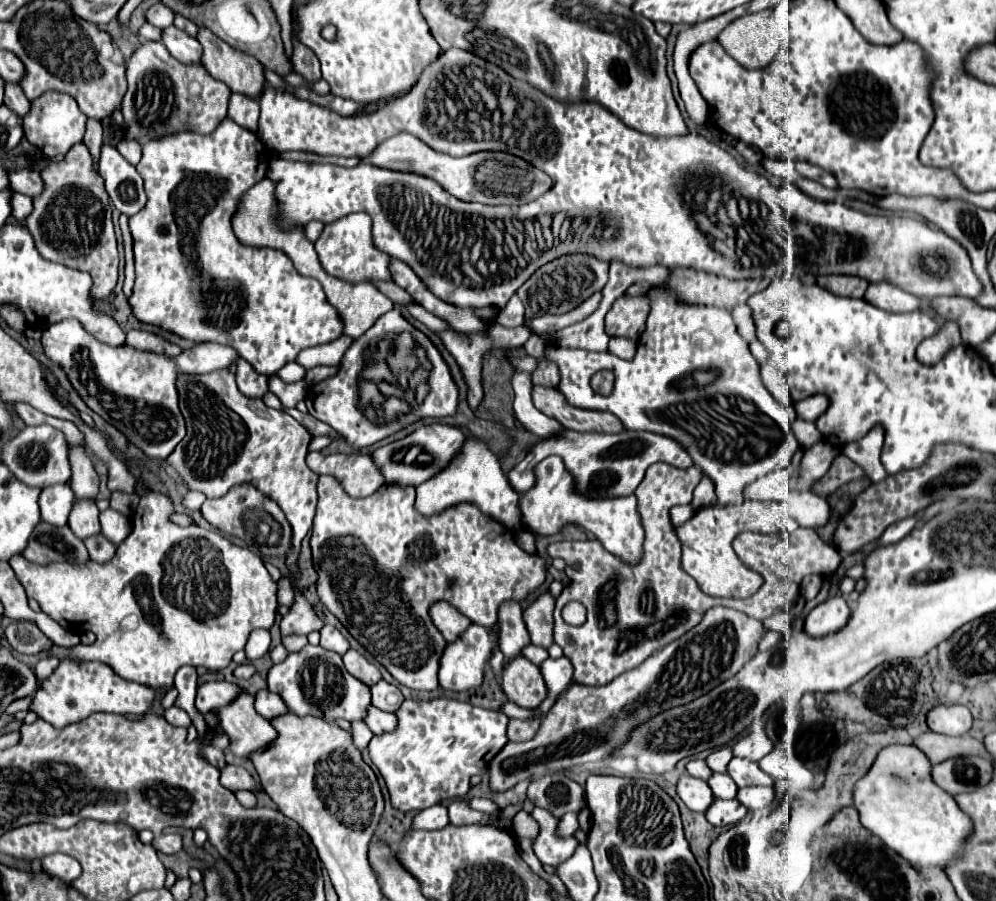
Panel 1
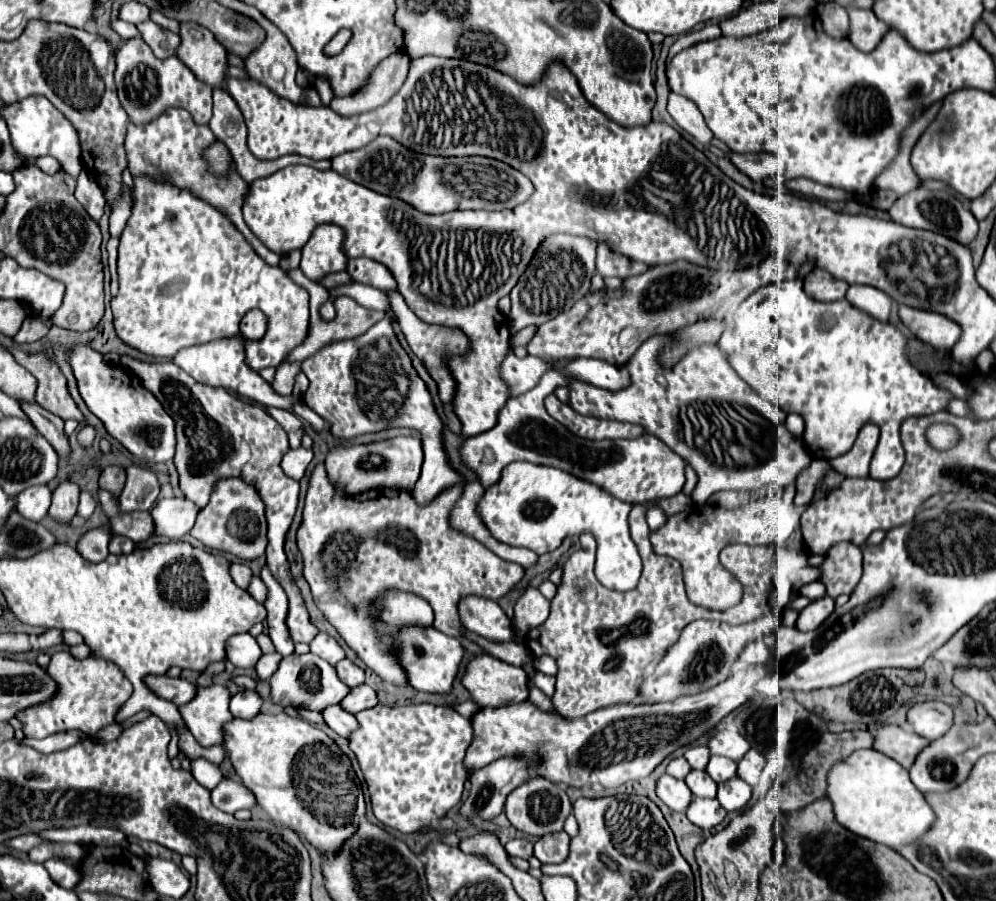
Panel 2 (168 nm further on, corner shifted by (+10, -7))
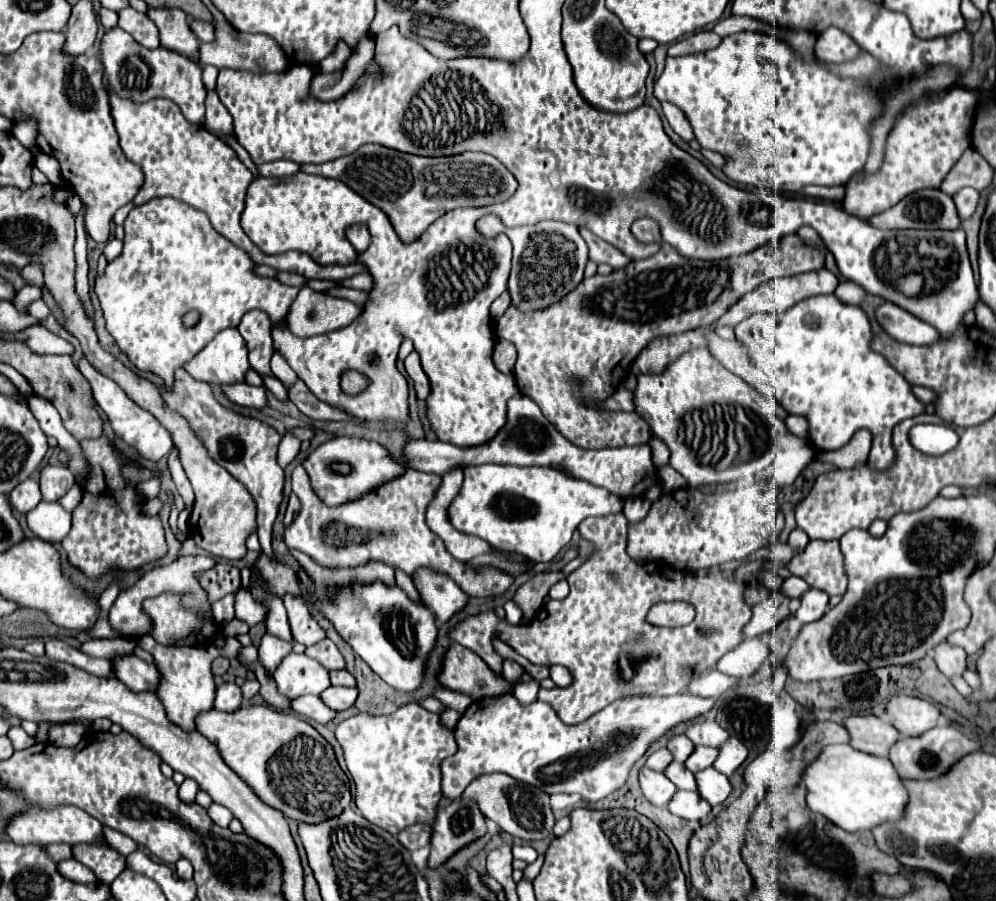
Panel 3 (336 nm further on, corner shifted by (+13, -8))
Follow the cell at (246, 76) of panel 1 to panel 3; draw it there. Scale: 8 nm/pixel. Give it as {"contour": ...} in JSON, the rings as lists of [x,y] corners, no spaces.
{"contour":[[[148,9],[148,17],[158,25],[162,33],[162,47],[186,55],[194,63],[200,63],[200,41],[194,35],[188,15],[178,9]]]}

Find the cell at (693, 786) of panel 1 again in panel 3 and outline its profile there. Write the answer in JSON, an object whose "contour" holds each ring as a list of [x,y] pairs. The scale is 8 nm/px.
{"contour":[[[648,767],[640,771],[640,787],[642,787],[644,797],[658,807],[666,807],[676,793],[674,783],[664,773],[650,771]]]}

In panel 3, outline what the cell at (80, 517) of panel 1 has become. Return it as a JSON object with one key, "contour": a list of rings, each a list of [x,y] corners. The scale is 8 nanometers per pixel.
{"contour":[[[46,465],[40,473],[40,491],[44,501],[58,501],[76,483],[66,467]]]}

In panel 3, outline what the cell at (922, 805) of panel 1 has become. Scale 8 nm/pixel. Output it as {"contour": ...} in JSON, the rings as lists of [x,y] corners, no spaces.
{"contour":[[[830,745],[806,771],[802,783],[808,789],[808,807],[824,815],[844,831],[872,831],[884,823],[896,823],[904,817],[908,791],[890,759],[862,753],[850,745]]]}

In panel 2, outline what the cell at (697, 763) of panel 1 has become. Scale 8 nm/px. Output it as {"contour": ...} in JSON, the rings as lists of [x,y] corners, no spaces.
{"contour":[[[679,756],[679,758],[673,758],[673,760],[667,764],[667,770],[665,770],[665,772],[667,772],[669,776],[675,776],[675,778],[685,778],[689,770],[691,770],[691,768],[689,768],[689,764],[685,762],[685,758]]]}

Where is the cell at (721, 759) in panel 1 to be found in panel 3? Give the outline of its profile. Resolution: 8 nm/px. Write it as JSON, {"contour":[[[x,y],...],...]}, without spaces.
{"contour":[[[676,735],[674,739],[670,739],[668,749],[670,749],[670,753],[674,755],[674,759],[676,759],[678,763],[684,763],[684,761],[692,755],[694,743],[690,743],[690,739],[688,739],[686,735]]]}

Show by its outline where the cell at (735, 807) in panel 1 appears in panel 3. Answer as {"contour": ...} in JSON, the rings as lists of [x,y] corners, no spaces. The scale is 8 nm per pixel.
{"contour":[[[676,791],[674,801],[668,803],[668,809],[688,821],[706,821],[708,815],[712,813],[710,803],[702,799],[698,793],[692,791]]]}

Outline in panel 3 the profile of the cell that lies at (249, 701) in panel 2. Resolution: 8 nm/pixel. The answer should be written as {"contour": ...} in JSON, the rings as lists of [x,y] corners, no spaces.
{"contour":[[[224,683],[216,689],[216,701],[214,701],[214,709],[218,711],[236,711],[242,707],[242,693],[240,687],[236,683]]]}

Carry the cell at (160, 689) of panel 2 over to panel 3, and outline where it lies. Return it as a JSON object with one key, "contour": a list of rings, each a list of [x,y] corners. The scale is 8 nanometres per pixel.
{"contour":[[[136,655],[112,659],[116,677],[130,689],[130,691],[152,691],[156,693],[160,687],[160,673],[154,665],[138,659]]]}

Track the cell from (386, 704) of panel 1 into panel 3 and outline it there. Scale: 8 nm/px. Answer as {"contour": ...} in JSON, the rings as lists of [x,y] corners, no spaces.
{"contour":[[[328,687],[320,699],[334,711],[344,711],[354,707],[358,699],[358,689],[356,687]]]}

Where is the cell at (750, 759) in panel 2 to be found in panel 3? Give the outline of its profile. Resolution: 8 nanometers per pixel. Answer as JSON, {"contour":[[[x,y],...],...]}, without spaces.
{"contour":[[[732,737],[730,743],[726,743],[726,747],[720,747],[720,755],[714,763],[714,769],[732,777],[734,771],[746,761],[746,757],[748,757],[748,749],[744,747],[744,743],[738,741],[736,737]]]}

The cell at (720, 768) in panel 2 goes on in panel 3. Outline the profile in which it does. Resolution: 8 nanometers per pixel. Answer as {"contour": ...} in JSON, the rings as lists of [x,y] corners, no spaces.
{"contour":[[[696,747],[694,755],[690,755],[690,759],[684,763],[692,773],[708,769],[714,765],[714,761],[718,759],[718,749],[712,747]]]}

